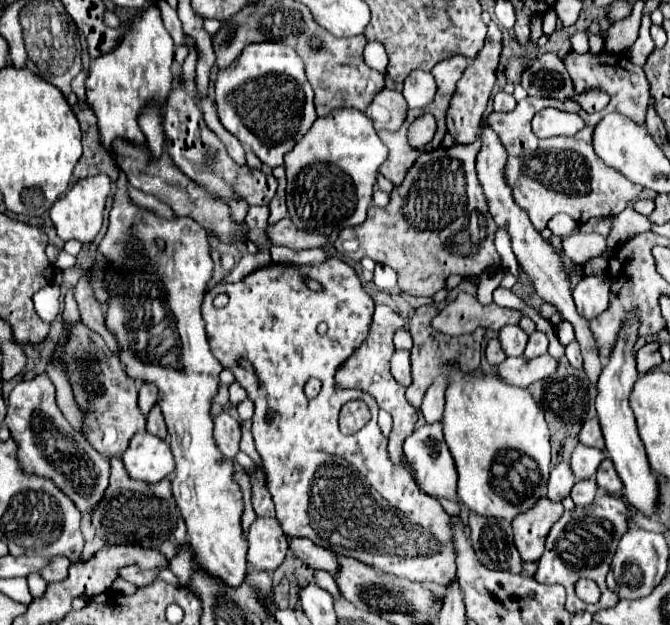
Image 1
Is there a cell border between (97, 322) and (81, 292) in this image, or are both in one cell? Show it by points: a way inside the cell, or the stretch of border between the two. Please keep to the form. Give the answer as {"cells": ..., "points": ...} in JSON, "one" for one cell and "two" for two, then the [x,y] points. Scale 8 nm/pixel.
{"cells":"one","points":[[88,309]]}

